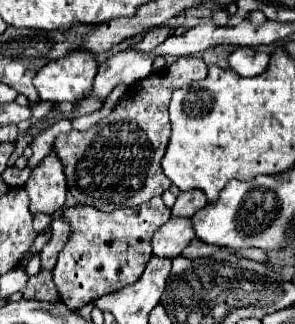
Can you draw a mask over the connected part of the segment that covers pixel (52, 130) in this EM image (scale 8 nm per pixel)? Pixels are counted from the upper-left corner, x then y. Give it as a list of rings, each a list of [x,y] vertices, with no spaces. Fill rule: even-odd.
[[[61,120],[52,127],[49,127],[43,133],[33,138],[30,147],[33,151],[33,162],[35,166],[50,152],[54,139],[61,132],[70,132],[73,129],[72,122],[69,120]]]

